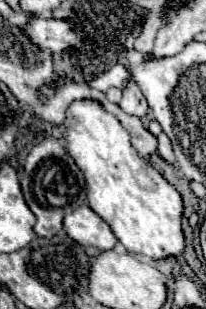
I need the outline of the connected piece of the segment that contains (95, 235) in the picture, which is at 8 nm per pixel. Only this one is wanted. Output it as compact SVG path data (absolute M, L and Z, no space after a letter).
M82 205L64 217L64 231L80 245L96 247L102 251L114 249L118 241L110 225L100 215L96 215L88 205Z

